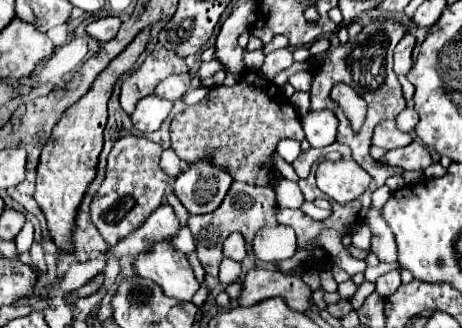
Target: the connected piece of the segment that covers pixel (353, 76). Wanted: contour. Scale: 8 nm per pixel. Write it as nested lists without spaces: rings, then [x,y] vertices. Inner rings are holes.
[[[378,18],[374,22],[368,22],[364,26],[364,30],[356,38],[348,40],[348,44],[344,44],[344,46],[332,34],[330,36],[332,46],[328,50],[332,54],[314,72],[314,82],[312,82],[312,88],[310,88],[310,92],[312,92],[312,106],[310,106],[310,110],[324,110],[324,108],[334,110],[334,114],[338,118],[336,140],[352,148],[352,158],[356,162],[360,162],[360,166],[366,168],[365,170],[371,175],[372,184],[370,186],[374,186],[374,190],[380,188],[380,186],[384,186],[386,178],[390,178],[390,176],[402,176],[404,174],[402,168],[380,164],[378,160],[374,160],[370,156],[372,132],[374,132],[376,124],[380,124],[386,118],[396,118],[406,108],[406,100],[402,96],[402,86],[400,86],[400,82],[398,82],[398,78],[396,78],[396,74],[392,70],[392,52],[394,52],[396,44],[400,42],[400,38],[404,36],[404,32],[406,32],[406,28],[400,22],[396,22],[392,18]],[[338,82],[350,84],[368,102],[368,118],[366,118],[366,122],[364,122],[364,126],[362,126],[362,130],[358,134],[352,134],[352,128],[350,128],[348,118],[344,116],[344,112],[330,102],[330,90]]]

